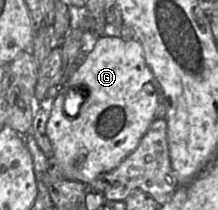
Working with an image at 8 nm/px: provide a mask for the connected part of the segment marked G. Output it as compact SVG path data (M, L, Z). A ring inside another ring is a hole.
M108 35L100 36L97 39L92 51L87 54L82 65L80 65L74 71L74 73L69 77L67 82L61 87L53 102L52 110L50 112L50 116L47 122L46 134L52 144L53 156L55 156L59 165L62 168L64 178L68 180L78 180L84 184L90 184L101 173L109 172L116 168L129 154L131 154L136 149L141 138L147 132L151 123L155 120L155 111L158 104L159 92L160 84L154 77L153 73L151 72L145 61L144 50L142 44L138 40L125 40L122 37L113 37ZM71 89L83 89L84 93L86 93L86 99L81 105L78 114L75 117L68 116L64 111L64 100L67 92Z

